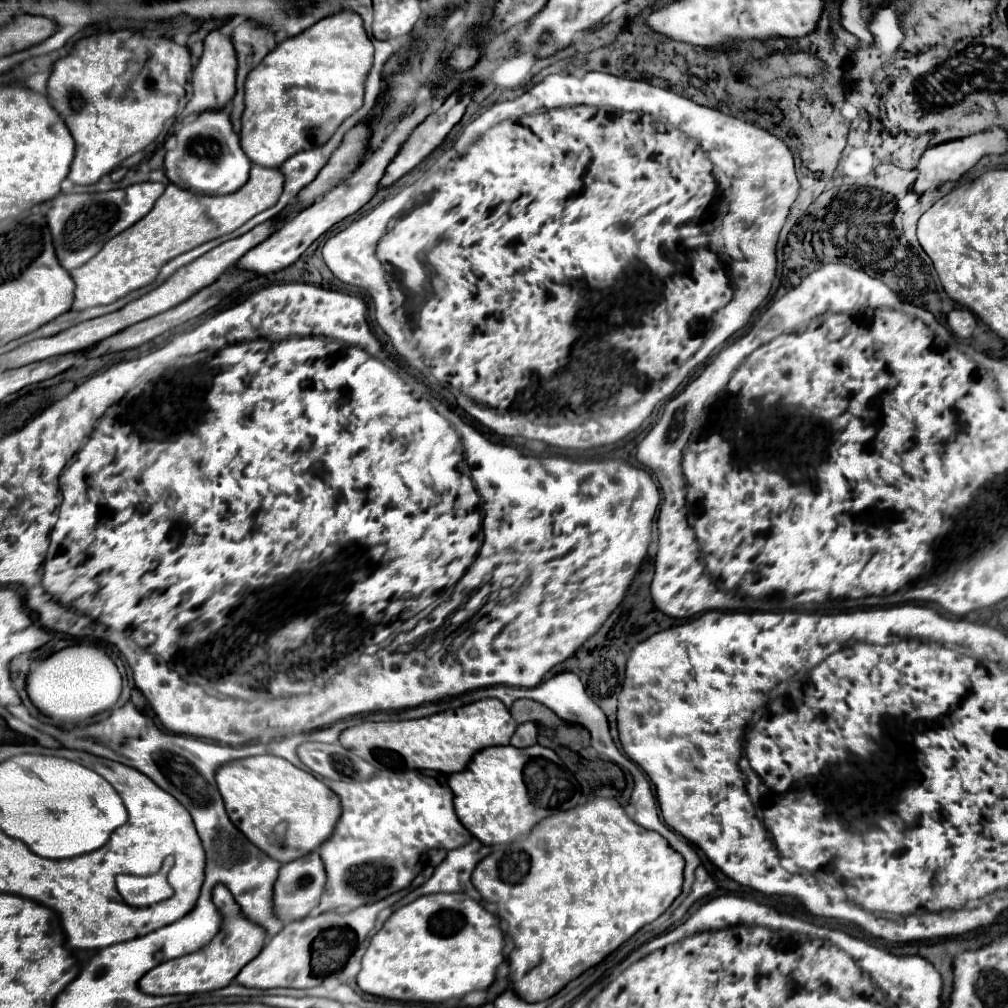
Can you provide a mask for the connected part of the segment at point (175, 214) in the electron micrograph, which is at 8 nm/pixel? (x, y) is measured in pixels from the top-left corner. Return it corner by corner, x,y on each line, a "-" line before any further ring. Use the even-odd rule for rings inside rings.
254,165
250,169
248,183
236,193
224,197
202,197
178,189
176,185
168,185
164,195
144,219
108,241
108,245
104,245
104,249
100,249
100,253
88,261
88,265
72,269
70,277
76,283
72,311
114,303
126,297
130,291
150,285
156,279
160,267
172,257
178,257
216,237
228,235
260,211
272,207
282,193
282,183
284,177
278,169
260,169

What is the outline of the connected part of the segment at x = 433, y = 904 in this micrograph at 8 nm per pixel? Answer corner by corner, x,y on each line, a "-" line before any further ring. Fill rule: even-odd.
424,895
416,901
394,911
382,929
370,939
370,945
362,957
362,969
358,973
358,987
364,993
404,1001
404,1003
444,1003
448,999
460,999
470,991
488,989
494,981
496,967
504,961
504,935
498,919
488,913
478,901
468,895

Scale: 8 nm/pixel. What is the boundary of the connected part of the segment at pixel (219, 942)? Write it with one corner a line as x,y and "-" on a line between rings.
216,885
214,889
214,903
218,905
218,911
222,915
222,929
218,935
200,951
184,955
180,959
172,959
166,963
160,963
156,969
148,971
140,979
140,991
146,995
176,995
176,993
204,993
222,989
232,983
232,979
240,973
240,969
252,961
264,947
266,933
262,925
256,925
256,921
250,921
230,895
230,891
224,885

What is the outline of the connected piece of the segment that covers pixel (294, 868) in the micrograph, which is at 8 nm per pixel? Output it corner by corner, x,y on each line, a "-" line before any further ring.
312,851
304,857
298,857
290,863
284,863
278,871
278,881
274,885
276,915
284,921
302,919
302,917
310,915
310,911
320,903
320,897
324,893
324,883
326,883
326,873
324,873
324,865
322,865
318,851

